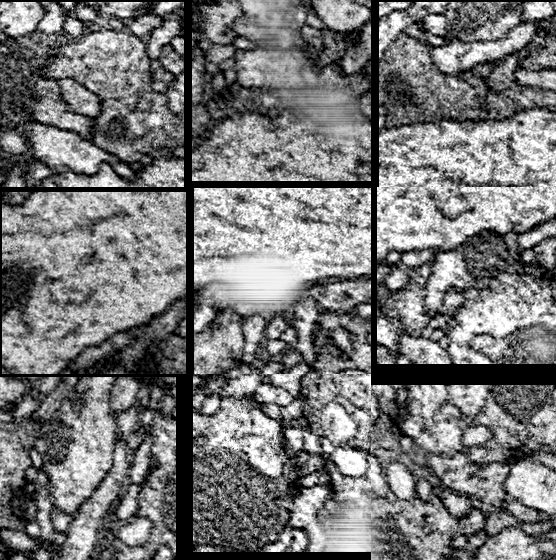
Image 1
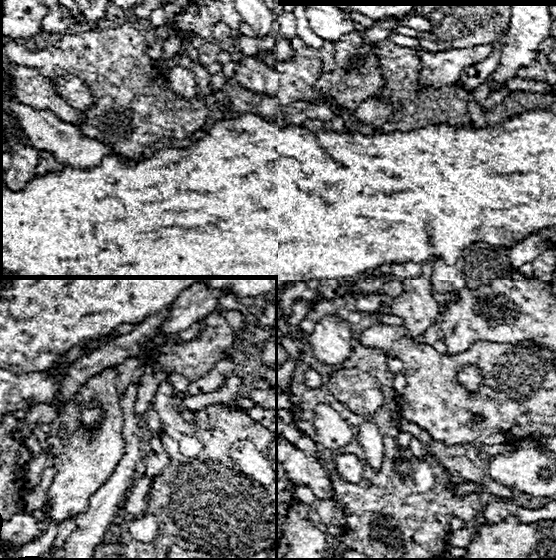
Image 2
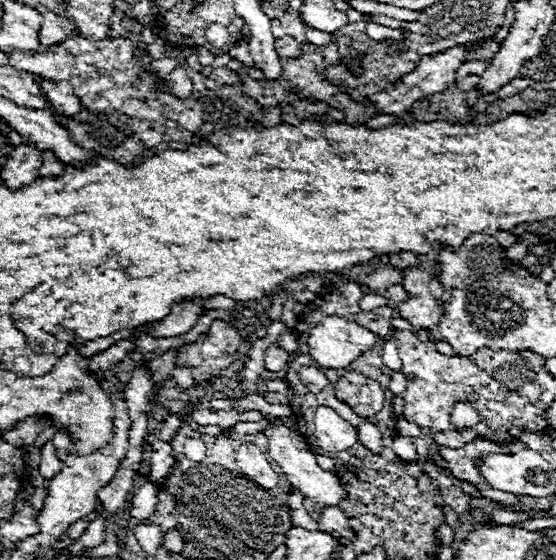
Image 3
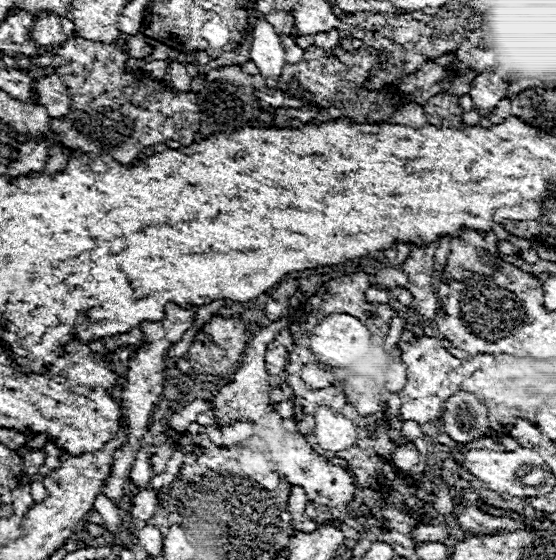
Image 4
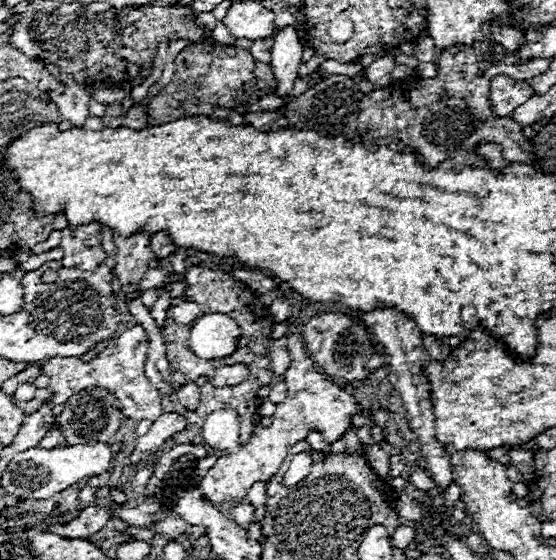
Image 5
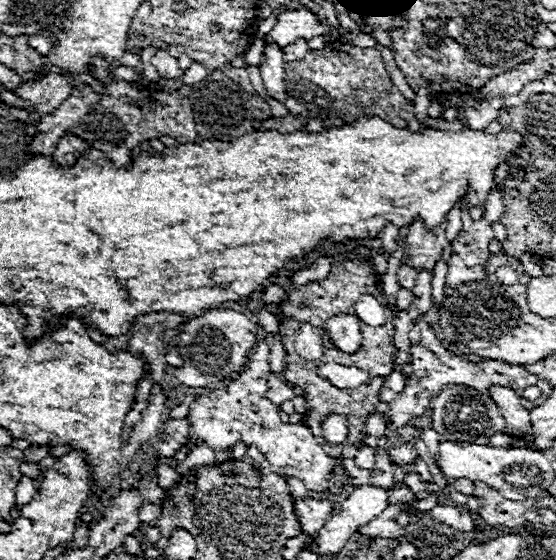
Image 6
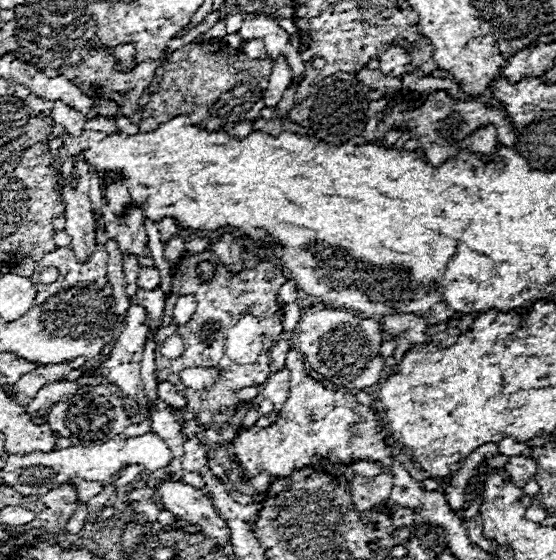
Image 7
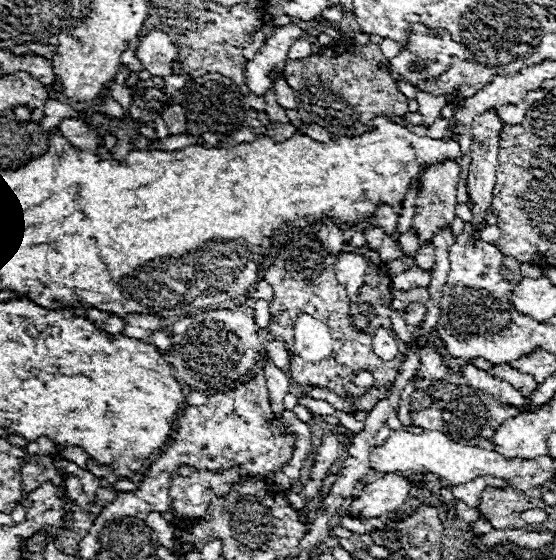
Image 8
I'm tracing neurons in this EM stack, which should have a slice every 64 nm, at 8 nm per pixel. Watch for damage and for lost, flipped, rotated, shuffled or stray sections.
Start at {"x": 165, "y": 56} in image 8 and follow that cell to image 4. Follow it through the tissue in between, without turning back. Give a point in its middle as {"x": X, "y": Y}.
{"x": 177, "y": 79}

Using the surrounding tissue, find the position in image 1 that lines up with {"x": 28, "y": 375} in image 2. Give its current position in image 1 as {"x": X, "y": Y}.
{"x": 21, "y": 381}

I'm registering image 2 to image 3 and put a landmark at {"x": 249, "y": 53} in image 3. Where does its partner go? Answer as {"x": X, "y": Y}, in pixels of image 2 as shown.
{"x": 251, "y": 48}

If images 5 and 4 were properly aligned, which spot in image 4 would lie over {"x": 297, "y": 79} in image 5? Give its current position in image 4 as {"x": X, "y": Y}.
{"x": 258, "y": 79}

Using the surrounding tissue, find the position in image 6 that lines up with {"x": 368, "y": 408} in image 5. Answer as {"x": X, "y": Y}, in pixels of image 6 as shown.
{"x": 187, "y": 408}

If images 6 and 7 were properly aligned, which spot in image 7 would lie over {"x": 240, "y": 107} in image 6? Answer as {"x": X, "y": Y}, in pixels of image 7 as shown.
{"x": 315, "y": 107}

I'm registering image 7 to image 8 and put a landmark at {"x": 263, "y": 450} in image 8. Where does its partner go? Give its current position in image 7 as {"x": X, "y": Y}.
{"x": 292, "y": 450}

